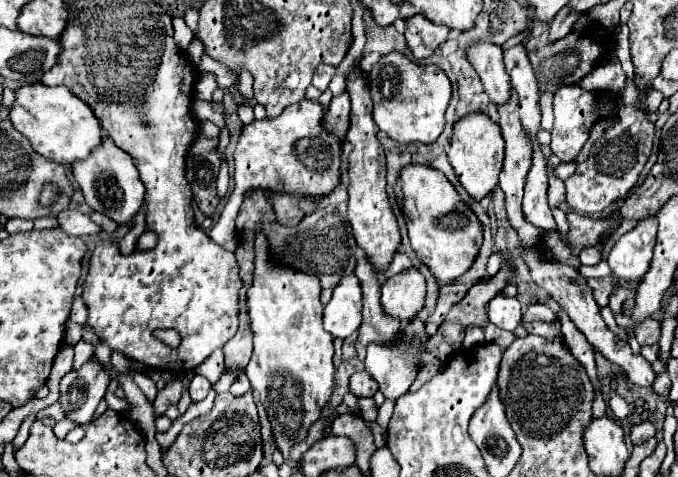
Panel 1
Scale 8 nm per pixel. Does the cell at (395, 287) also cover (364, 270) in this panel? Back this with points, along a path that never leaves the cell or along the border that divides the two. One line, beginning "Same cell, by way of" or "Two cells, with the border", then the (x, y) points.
Two cells, with the border (382, 281), (381, 305), (383, 306), (385, 313), (392, 315), (394, 318), (400, 319), (403, 323)

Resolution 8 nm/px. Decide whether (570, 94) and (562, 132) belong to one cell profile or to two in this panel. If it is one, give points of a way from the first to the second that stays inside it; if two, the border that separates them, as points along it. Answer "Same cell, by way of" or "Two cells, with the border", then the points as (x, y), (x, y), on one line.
Same cell, by way of (567, 113)

